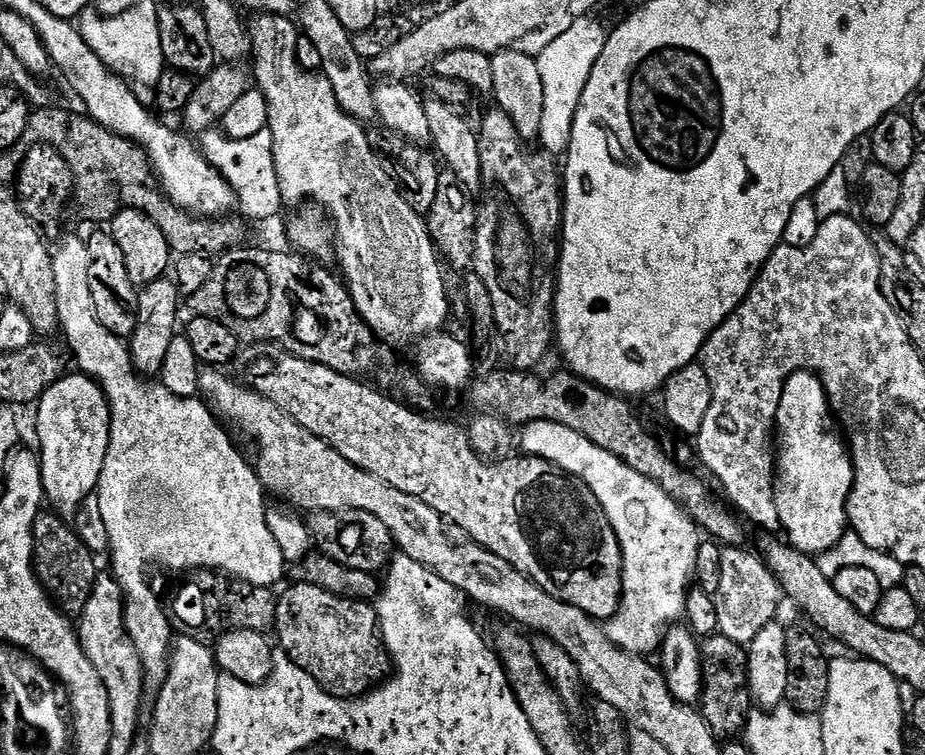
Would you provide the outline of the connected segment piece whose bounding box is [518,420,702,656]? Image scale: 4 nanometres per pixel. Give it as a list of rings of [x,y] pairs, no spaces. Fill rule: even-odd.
[[[535,420],[523,425],[518,432],[518,444],[527,455],[542,458],[575,476],[598,498],[618,538],[623,558],[620,606],[605,623],[605,633],[624,652],[643,656],[655,653],[663,645],[667,629],[683,617],[688,580],[690,584],[702,543],[700,529],[668,497],[666,490],[638,474],[638,470],[630,470],[626,462],[602,450],[602,446],[594,446],[594,442],[558,422]]]

